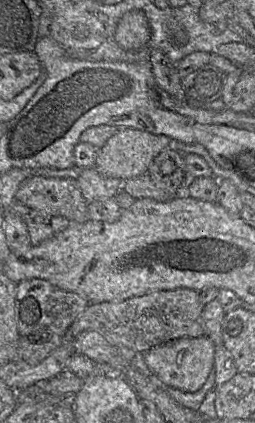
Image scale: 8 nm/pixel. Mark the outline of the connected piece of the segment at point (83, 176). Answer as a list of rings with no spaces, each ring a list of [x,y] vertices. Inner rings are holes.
[[[94,167],[83,168],[77,177],[78,187],[87,202],[113,198],[121,191],[124,181],[107,177]]]

